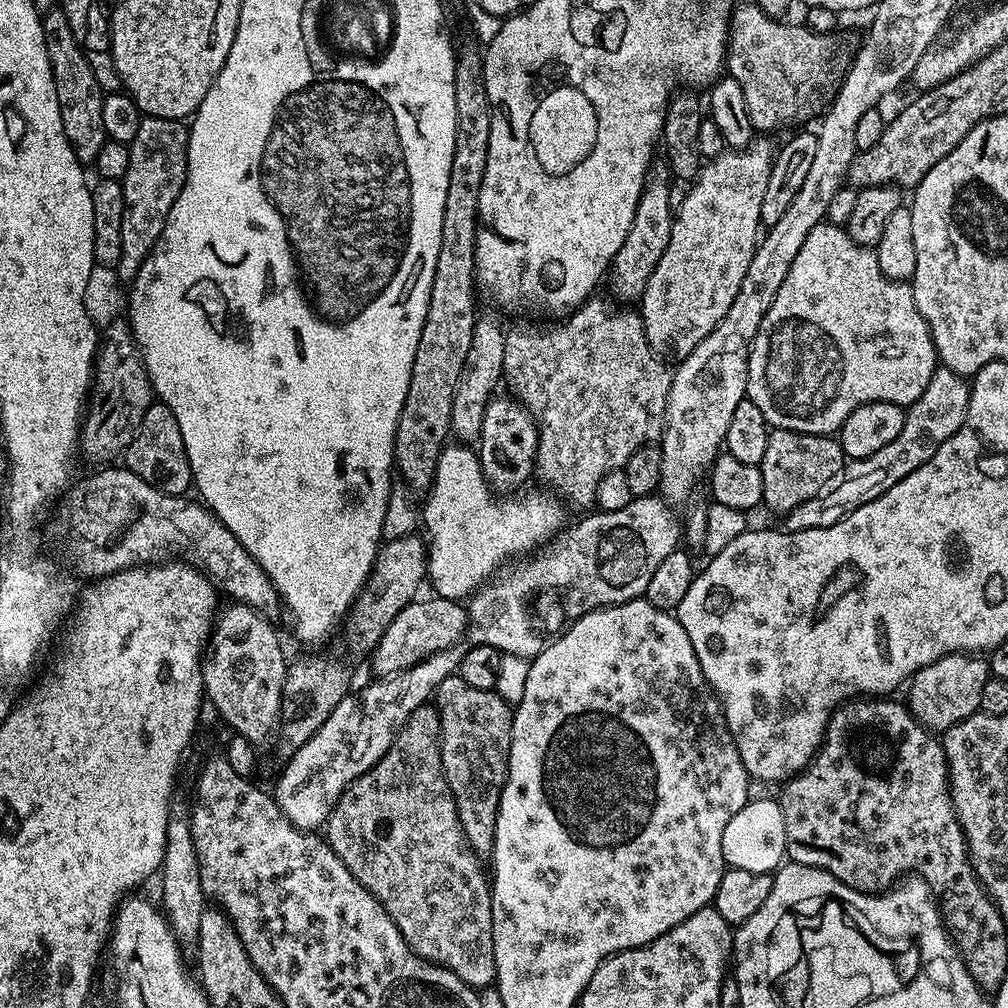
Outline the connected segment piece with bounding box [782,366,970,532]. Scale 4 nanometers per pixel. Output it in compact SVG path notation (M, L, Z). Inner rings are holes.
M937 366L926 390L922 390L922 394L914 403L907 405L898 438L882 446L882 450L874 450L870 458L848 460L842 475L831 487L820 495L802 502L802 506L794 506L794 510L783 513L783 531L797 532L834 526L834 522L849 516L858 506L874 502L874 498L886 494L886 490L902 482L906 474L914 474L918 466L930 462L938 446L942 446L942 442L946 442L946 438L950 438L962 426L968 413L969 391L970 384L965 377L959 376L949 368Z

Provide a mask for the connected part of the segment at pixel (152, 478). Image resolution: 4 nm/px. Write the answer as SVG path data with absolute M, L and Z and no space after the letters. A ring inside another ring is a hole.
M154 402L146 410L146 414L142 414L142 422L123 453L122 460L130 471L142 478L142 482L154 486L154 490L158 490L163 496L184 496L187 488L193 487L190 462L186 458L186 446L182 442L182 430L178 430L178 418L174 418L165 404Z

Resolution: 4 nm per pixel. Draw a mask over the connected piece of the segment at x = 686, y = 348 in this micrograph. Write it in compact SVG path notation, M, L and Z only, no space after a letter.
M756 138L747 148L725 150L715 159L709 159L689 187L693 188L684 192L682 206L672 221L670 242L666 242L666 251L662 253L658 266L654 266L654 274L650 274L644 295L638 301L646 338L665 362L686 359L694 346L698 346L698 342L702 342L702 338L710 335L718 322L726 318L726 310L734 306L734 298L742 287L742 278L746 278L746 270L750 270L750 258L754 258L762 232L762 197L766 194L766 182L770 182L774 159L774 147L768 140L771 139Z

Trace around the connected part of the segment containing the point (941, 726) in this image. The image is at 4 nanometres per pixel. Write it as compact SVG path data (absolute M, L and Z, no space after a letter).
M952 652L949 656L930 662L911 677L906 707L912 717L924 728L936 734L943 734L950 726L975 716L980 711L982 690L990 679L987 659L980 654Z

